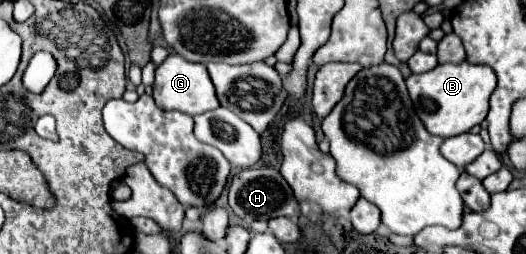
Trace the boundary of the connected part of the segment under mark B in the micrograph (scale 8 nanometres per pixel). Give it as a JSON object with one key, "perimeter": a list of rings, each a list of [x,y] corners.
{"perimeter":[[[443,63],[435,69],[407,77],[407,89],[413,99],[415,111],[427,131],[447,139],[459,133],[467,133],[471,127],[479,125],[489,111],[489,97],[497,87],[497,77],[489,65],[469,63]]]}

